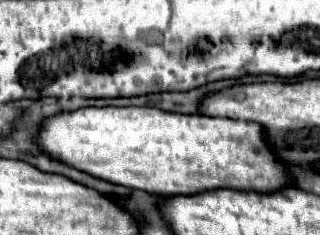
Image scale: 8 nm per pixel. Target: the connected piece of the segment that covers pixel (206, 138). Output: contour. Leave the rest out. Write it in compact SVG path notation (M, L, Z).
M84 107L76 111L62 111L46 117L36 133L40 153L54 161L62 161L92 177L104 179L128 189L140 189L152 195L194 195L206 189L240 189L240 191L274 191L290 185L286 179L286 165L274 159L272 151L262 139L258 123L234 121L224 117L182 115L168 113L154 107Z

